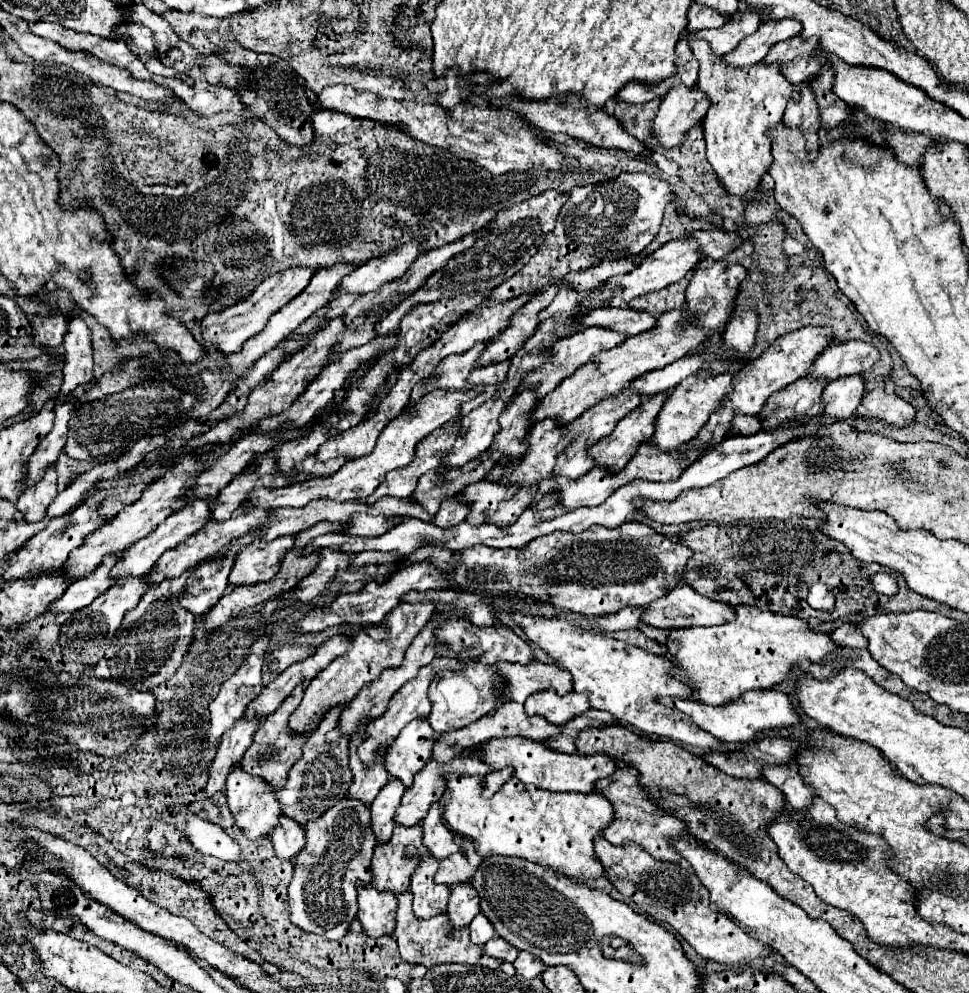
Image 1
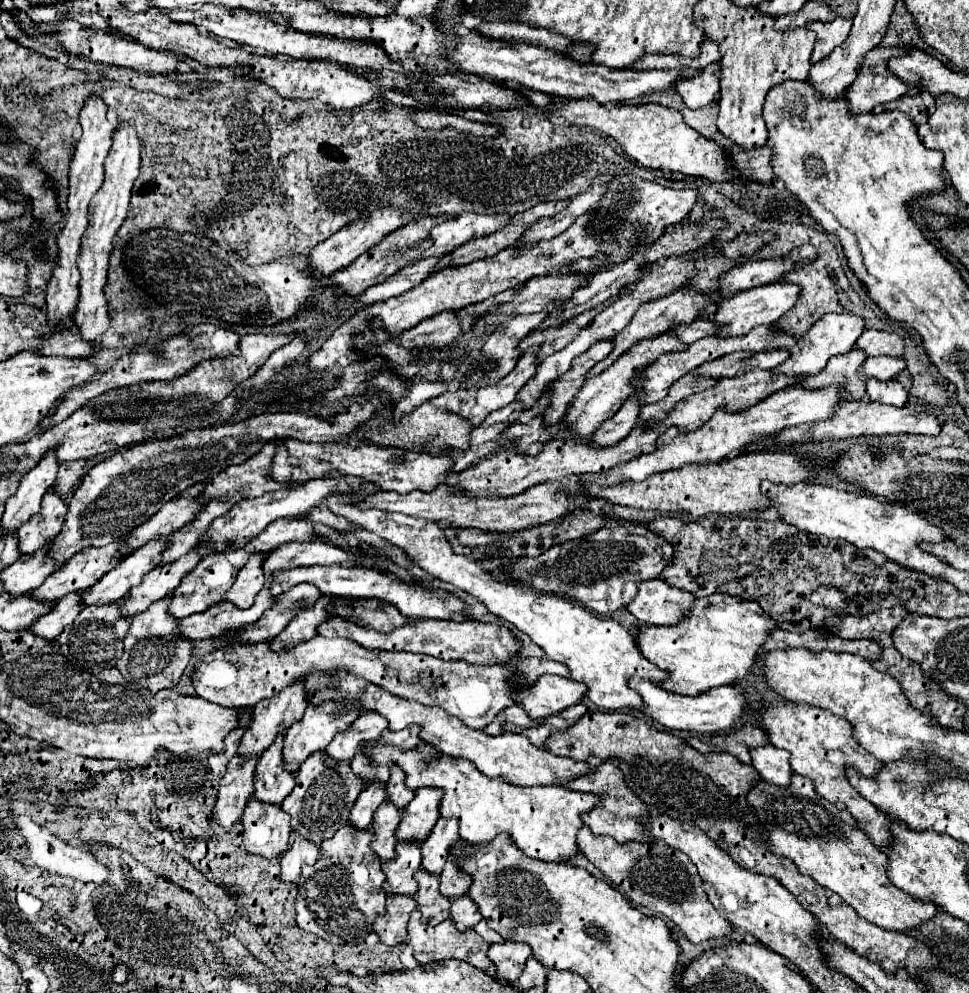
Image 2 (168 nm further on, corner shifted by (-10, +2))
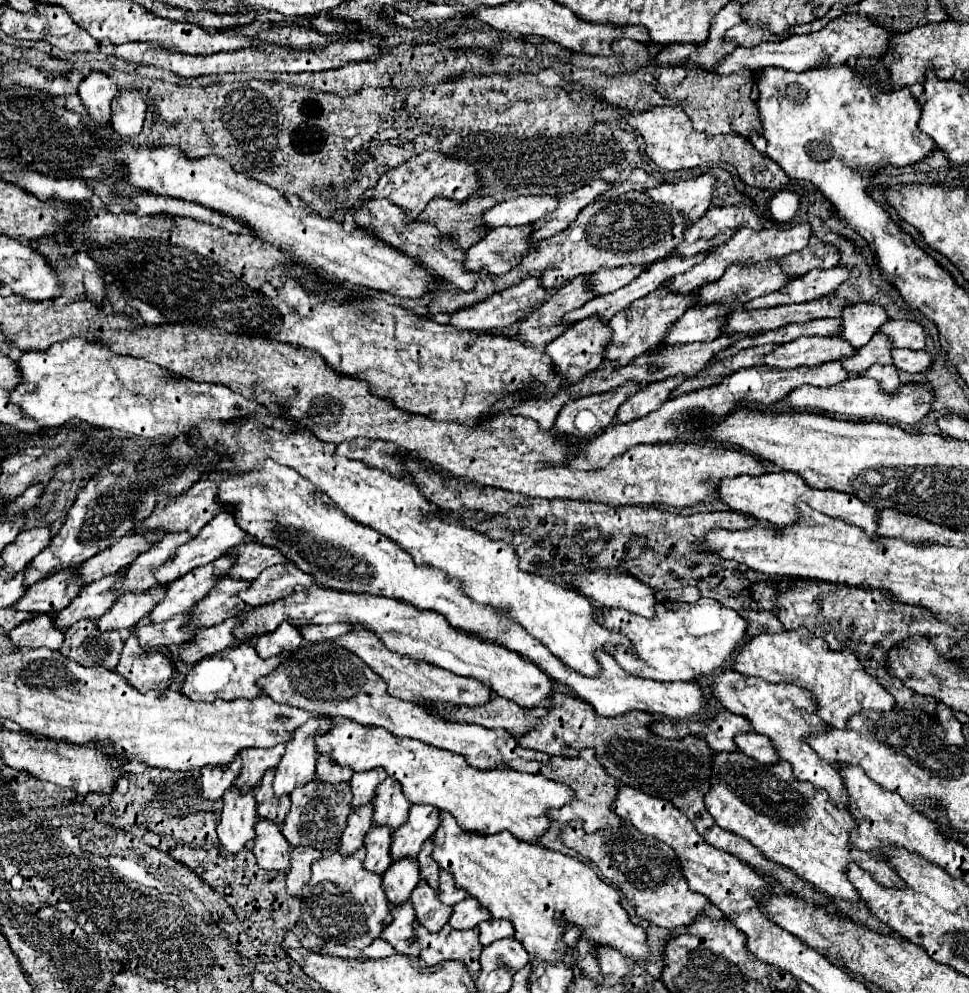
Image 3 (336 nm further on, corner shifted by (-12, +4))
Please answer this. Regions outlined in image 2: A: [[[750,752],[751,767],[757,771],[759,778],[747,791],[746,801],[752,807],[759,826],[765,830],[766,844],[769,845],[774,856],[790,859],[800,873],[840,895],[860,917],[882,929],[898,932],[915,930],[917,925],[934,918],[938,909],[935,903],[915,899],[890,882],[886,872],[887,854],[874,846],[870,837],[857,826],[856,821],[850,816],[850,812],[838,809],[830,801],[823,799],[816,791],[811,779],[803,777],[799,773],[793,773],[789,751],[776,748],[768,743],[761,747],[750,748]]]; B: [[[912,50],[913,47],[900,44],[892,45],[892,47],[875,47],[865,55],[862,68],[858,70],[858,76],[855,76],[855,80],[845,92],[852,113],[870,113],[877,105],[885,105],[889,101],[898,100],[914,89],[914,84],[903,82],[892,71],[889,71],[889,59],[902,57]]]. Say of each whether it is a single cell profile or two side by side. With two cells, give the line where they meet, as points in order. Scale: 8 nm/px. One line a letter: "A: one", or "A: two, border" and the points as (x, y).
A: two, border (793, 773), (789, 778), (789, 782), (784, 785), (775, 785), (759, 778)
B: one

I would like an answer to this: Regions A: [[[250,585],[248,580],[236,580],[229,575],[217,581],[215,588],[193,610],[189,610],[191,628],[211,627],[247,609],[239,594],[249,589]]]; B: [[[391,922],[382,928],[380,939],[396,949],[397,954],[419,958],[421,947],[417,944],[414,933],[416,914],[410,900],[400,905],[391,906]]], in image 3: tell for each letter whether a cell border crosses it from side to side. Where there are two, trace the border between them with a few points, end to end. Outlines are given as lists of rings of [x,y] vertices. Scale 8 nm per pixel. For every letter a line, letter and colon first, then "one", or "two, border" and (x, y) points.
A: one
B: one

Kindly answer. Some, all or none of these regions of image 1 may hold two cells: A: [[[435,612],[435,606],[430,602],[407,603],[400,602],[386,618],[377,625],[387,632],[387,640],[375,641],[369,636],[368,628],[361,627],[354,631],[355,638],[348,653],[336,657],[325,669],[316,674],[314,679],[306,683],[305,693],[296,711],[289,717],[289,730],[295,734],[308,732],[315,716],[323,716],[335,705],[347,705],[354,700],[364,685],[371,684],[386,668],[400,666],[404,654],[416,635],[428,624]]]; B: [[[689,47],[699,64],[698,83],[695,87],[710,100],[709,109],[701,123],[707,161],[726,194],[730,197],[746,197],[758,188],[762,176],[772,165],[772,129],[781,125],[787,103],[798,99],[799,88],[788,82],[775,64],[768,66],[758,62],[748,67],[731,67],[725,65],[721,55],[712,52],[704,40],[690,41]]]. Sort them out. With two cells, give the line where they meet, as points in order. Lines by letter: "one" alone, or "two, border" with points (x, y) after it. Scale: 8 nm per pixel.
A: one
B: one

